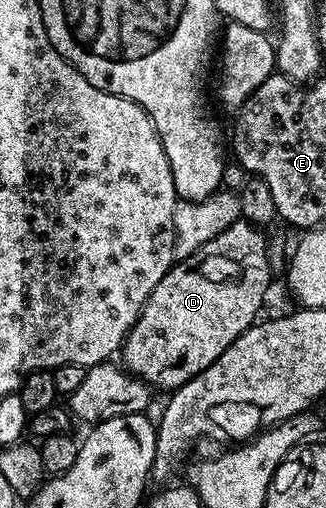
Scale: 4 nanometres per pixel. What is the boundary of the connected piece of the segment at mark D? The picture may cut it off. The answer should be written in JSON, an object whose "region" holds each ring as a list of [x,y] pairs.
{"region":[[[239,220],[219,232],[219,236],[207,240],[207,244],[200,246],[191,256],[174,261],[163,280],[155,284],[151,296],[147,296],[140,316],[129,329],[125,344],[119,351],[125,369],[136,378],[142,378],[150,388],[172,392],[215,364],[215,360],[219,360],[219,356],[223,356],[223,352],[231,348],[239,336],[243,336],[246,328],[258,321],[257,313],[265,302],[271,274],[270,243],[265,240],[265,234],[262,227]]]}

